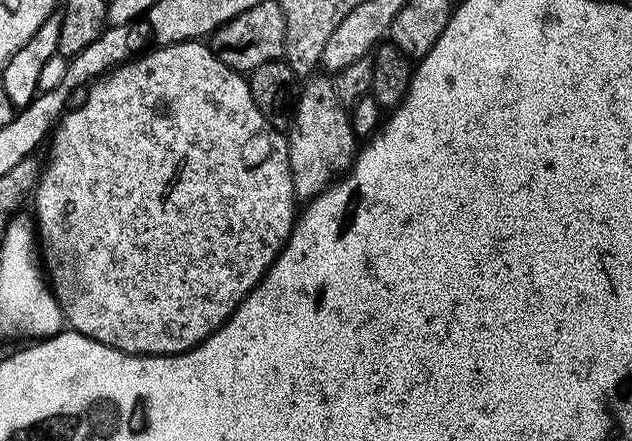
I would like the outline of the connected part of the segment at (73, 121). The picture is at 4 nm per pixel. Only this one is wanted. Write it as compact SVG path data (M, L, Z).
M202 41L173 43L167 47L158 45L153 49L147 50L145 53L137 56L133 61L127 61L121 66L106 72L105 75L94 79L85 92L85 94L87 93L86 104L83 107L76 108L75 111L73 109L67 110L58 120L48 139L48 146L50 145L50 160L45 160L44 166L41 168L41 175L38 179L38 186L32 192L32 202L34 201L35 211L33 211L33 214L36 216L36 235L40 240L40 255L44 260L45 270L48 272L49 282L52 284L54 296L62 310L63 320L73 330L80 332L81 335L87 335L90 339L100 341L112 349L120 349L129 355L179 355L180 353L190 351L192 348L197 347L213 331L223 327L227 319L229 319L230 314L241 305L242 298L258 284L258 280L273 265L275 255L282 250L282 244L285 243L287 235L290 234L296 222L296 207L294 211L296 196L294 194L294 182L292 181L292 169L290 168L290 144L287 136L283 132L277 131L271 123L267 123L266 119L260 113L260 109L256 109L256 101L252 101L252 93L250 92L247 76L233 71L228 65L224 65L224 61L216 58L209 46Z

